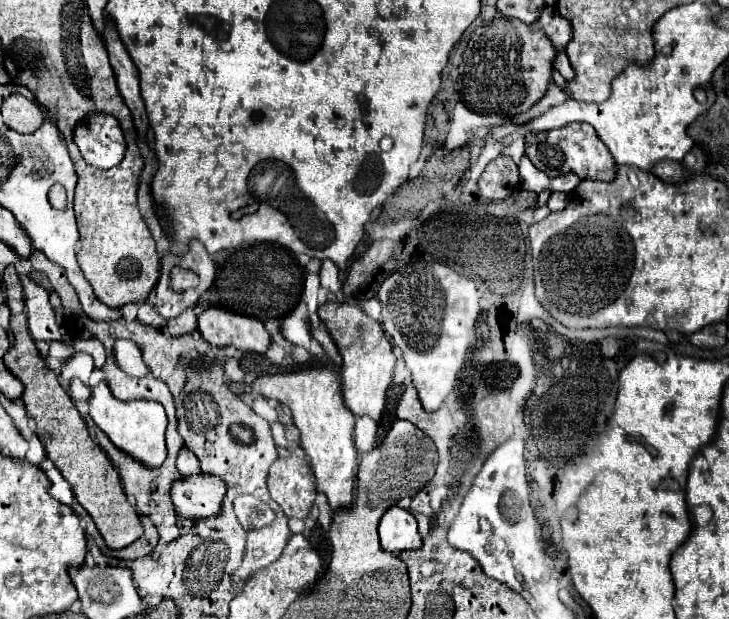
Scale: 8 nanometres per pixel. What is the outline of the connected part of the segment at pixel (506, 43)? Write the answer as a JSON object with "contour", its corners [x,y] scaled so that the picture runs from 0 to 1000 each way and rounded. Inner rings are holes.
{"contour":[[[680,23],[675,32],[653,32],[653,39],[639,52],[639,58],[639,81],[634,87],[631,103],[631,155],[645,178],[658,184],[705,187],[727,178],[752,149],[752,139],[760,129],[763,78],[757,74],[754,61],[743,45],[730,45],[708,29],[691,29]]]}

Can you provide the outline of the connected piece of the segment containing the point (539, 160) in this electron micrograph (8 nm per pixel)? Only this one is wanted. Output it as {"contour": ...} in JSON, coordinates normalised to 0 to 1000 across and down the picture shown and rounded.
{"contour":[[[779,200],[774,207],[752,210],[752,213],[727,213],[722,220],[722,249],[730,265],[746,275],[752,284],[768,284],[787,278],[798,291],[840,291],[845,281],[845,265],[831,239],[831,233],[818,220],[818,210],[809,200]]]}

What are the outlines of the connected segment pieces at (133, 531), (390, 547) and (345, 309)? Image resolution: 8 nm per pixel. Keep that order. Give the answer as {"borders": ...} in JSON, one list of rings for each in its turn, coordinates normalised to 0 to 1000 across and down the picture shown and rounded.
{"borders":[[[[11,426],[5,443],[3,443],[5,462],[8,462],[8,485],[16,501],[14,514],[14,536],[19,543],[16,562],[5,572],[5,588],[11,598],[33,620],[33,656],[41,675],[49,682],[49,704],[63,724],[66,740],[74,746],[74,753],[85,763],[85,769],[93,775],[99,785],[102,805],[110,811],[110,817],[126,834],[129,847],[134,850],[143,876],[154,889],[173,885],[189,866],[198,859],[192,834],[181,821],[181,814],[173,808],[170,792],[165,788],[165,769],[156,759],[151,740],[145,730],[123,708],[118,695],[118,682],[107,669],[99,643],[93,633],[80,620],[77,604],[63,595],[60,578],[55,575],[41,536],[38,536],[38,520],[33,507],[33,475],[30,475],[30,459],[27,449],[19,436],[19,426]]],[[[538,817],[521,840],[521,879],[529,892],[546,895],[554,889],[573,889],[579,885],[579,866],[573,863],[571,837],[549,821]]],[[[447,488],[436,498],[436,511],[444,520],[453,546],[458,549],[469,588],[464,595],[469,611],[469,633],[475,656],[488,672],[510,672],[519,679],[529,653],[529,630],[538,620],[538,601],[543,591],[543,572],[538,556],[527,546],[521,520],[510,517],[494,494]]]]}

